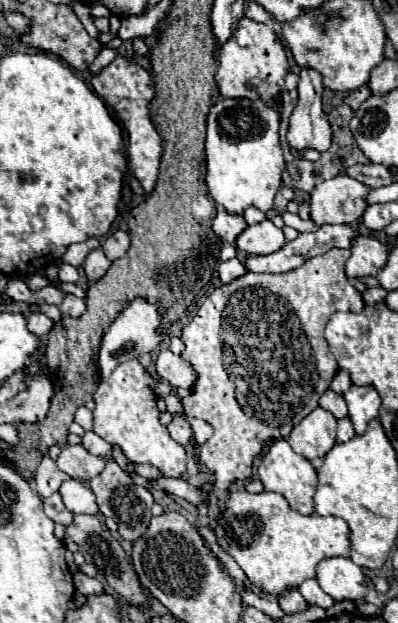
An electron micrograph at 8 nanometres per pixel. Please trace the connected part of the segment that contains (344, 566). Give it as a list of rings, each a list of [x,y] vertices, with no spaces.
[[[326,558],[316,568],[316,580],[320,588],[340,600],[362,600],[366,596],[366,576],[360,566],[350,558]]]

